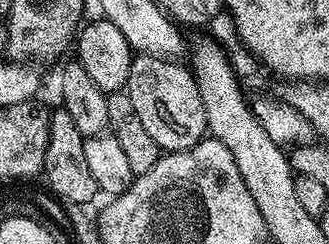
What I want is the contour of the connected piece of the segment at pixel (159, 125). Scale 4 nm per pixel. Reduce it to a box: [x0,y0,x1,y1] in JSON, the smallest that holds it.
[126,53,208,153]

